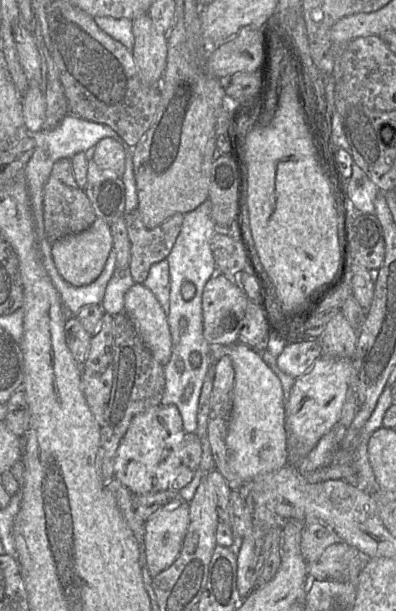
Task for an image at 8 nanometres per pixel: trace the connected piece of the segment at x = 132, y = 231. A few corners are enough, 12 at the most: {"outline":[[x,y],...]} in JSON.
{"outline":[[137,210],[124,213],[129,269],[143,284],[151,266],[166,259],[184,214],[154,229]]}

